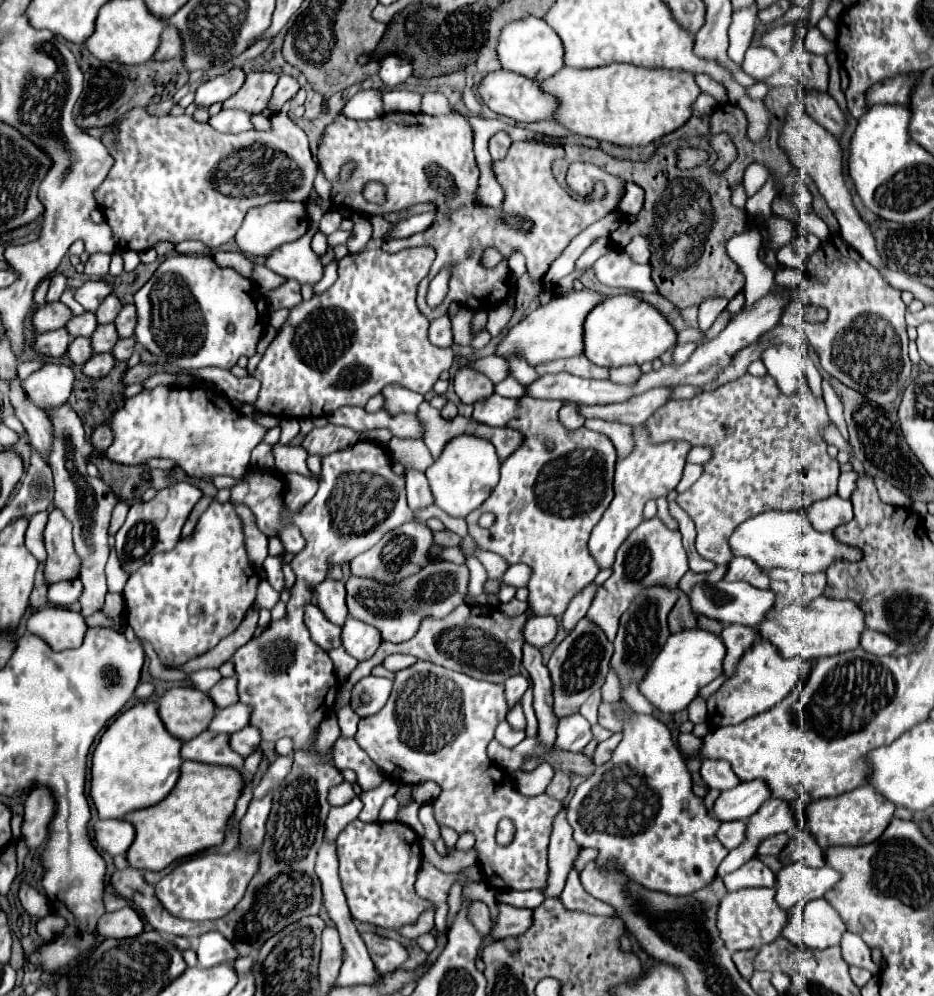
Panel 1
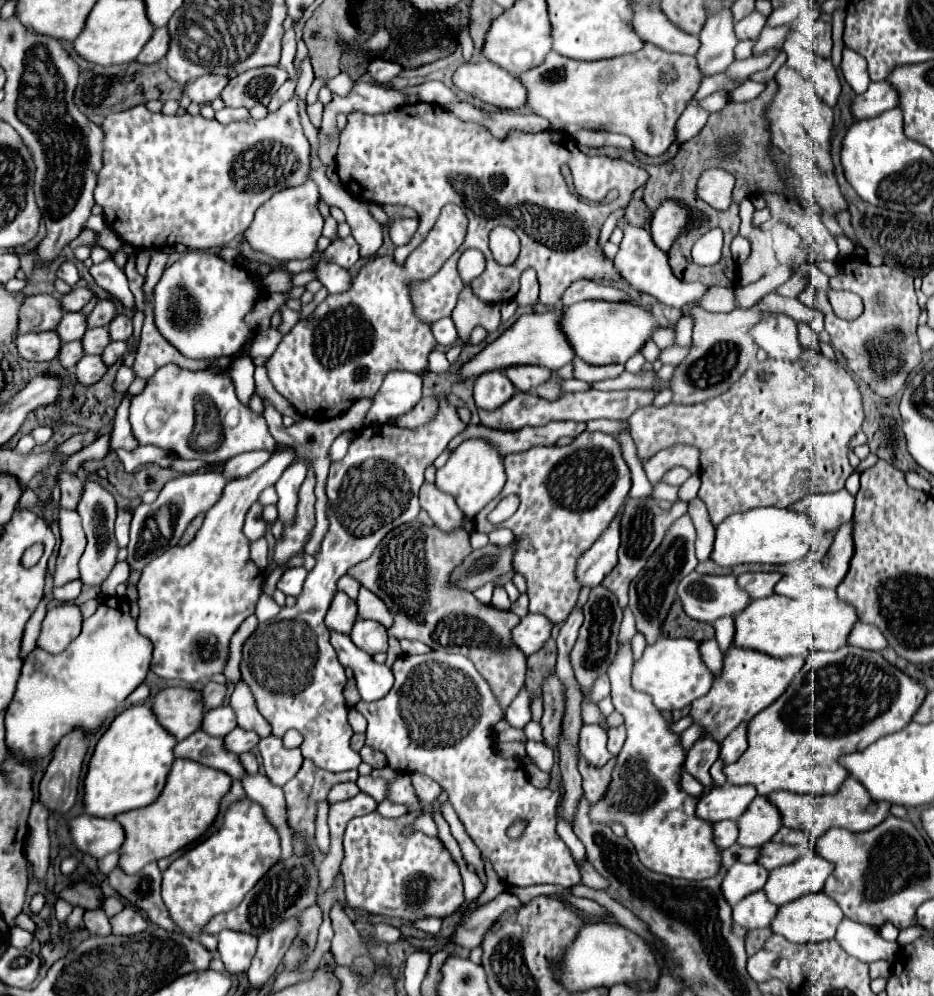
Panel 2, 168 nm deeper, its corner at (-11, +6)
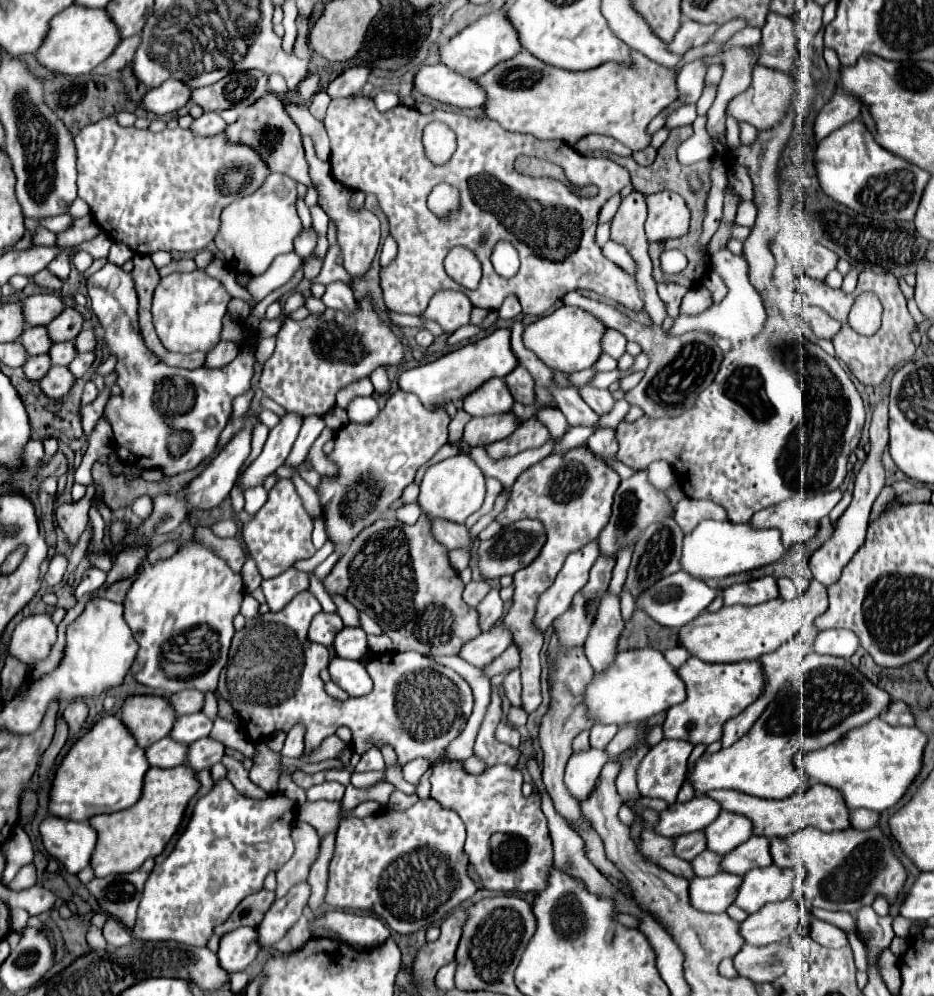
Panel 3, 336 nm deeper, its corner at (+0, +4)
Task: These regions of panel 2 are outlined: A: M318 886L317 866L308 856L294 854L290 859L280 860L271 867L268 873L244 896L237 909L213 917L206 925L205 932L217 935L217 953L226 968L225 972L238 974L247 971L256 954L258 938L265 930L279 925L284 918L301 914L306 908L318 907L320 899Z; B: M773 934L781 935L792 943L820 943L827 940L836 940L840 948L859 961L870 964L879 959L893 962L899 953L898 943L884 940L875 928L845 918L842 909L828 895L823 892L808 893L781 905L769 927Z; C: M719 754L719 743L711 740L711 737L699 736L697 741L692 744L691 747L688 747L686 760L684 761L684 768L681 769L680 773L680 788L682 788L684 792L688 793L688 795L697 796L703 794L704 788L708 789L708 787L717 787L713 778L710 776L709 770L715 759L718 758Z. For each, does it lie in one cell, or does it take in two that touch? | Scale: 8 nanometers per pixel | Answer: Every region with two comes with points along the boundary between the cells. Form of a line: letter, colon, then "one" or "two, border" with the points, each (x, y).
A: two, border (216, 934), (220, 930), (228, 928), (253, 934), (257, 938)
B: two, border (844, 917), (836, 926), (834, 939)
C: two, border (683, 769), (689, 772), (704, 787)

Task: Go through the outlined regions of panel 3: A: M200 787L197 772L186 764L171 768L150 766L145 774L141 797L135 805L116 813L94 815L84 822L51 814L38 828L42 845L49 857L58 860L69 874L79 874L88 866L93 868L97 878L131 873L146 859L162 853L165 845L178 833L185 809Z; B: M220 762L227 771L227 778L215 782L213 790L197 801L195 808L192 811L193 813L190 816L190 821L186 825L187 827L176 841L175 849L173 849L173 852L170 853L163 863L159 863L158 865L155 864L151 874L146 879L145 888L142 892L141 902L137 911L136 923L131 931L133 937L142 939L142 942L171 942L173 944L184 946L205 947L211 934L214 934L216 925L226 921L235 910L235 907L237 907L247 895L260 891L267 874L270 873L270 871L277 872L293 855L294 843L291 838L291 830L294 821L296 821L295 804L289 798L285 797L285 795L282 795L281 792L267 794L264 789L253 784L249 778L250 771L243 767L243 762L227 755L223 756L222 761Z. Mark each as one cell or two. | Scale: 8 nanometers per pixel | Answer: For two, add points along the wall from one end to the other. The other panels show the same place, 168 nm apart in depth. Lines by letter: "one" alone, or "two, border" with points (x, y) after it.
A: two, border (89, 821), (97, 834), (94, 850), (90, 857), (90, 865)
B: two, border (226, 779), (242, 794), (250, 798), (263, 799), (269, 795)

